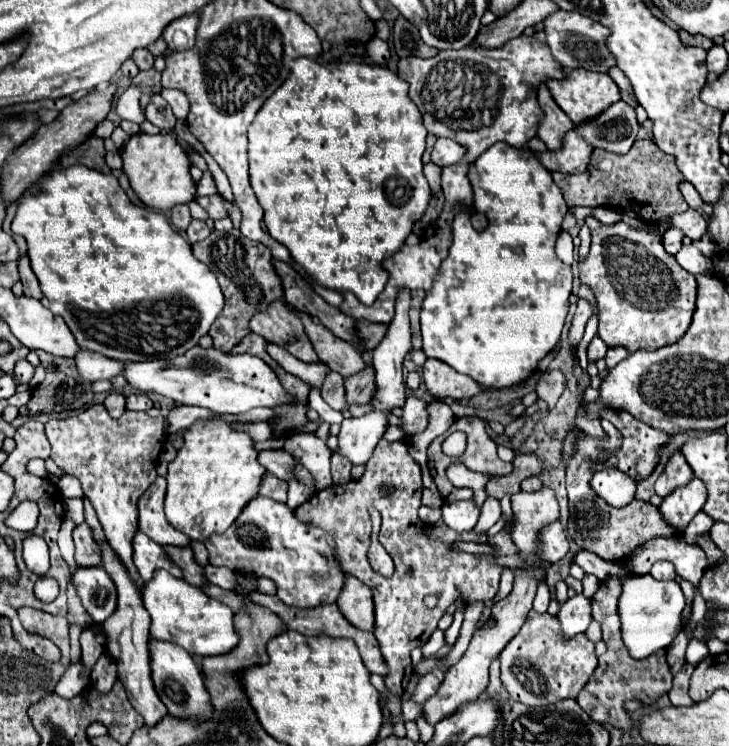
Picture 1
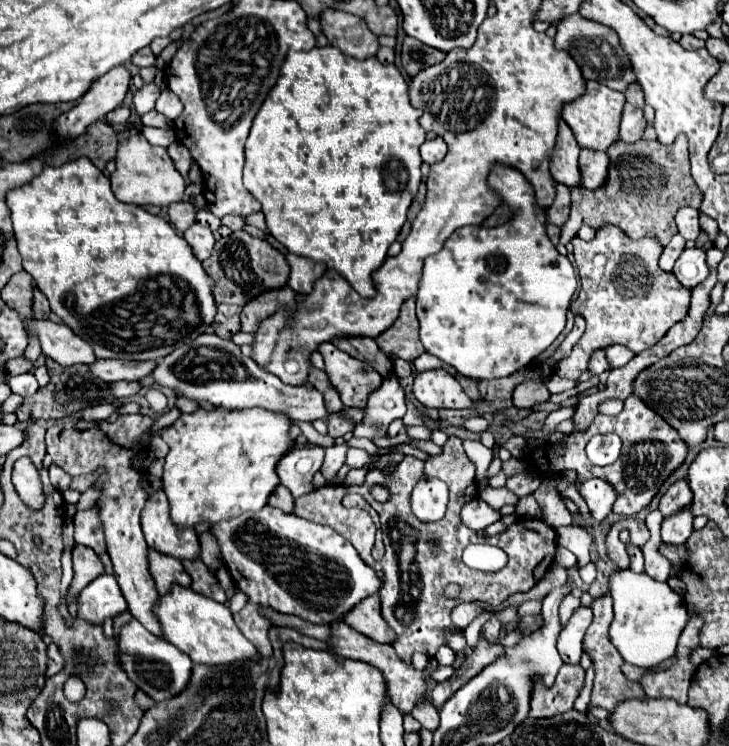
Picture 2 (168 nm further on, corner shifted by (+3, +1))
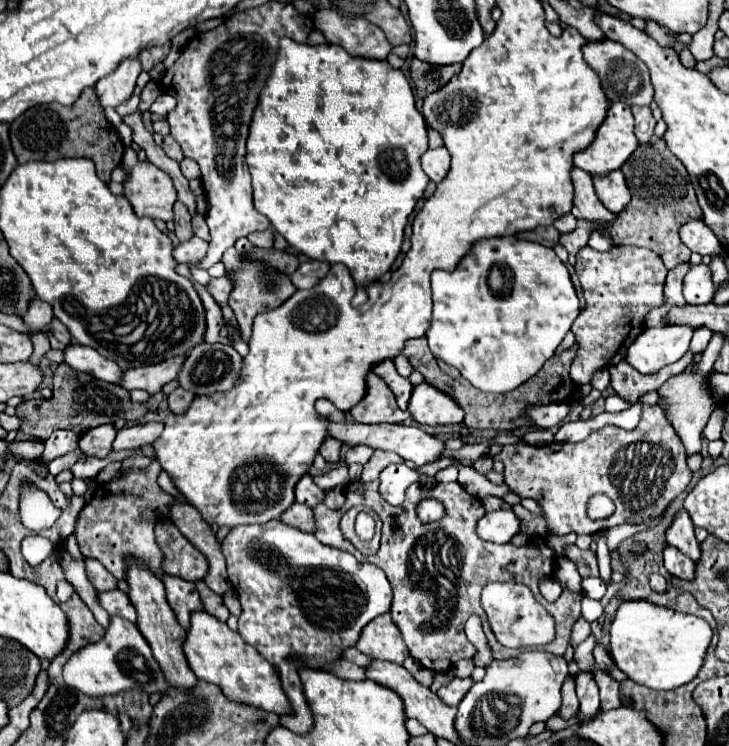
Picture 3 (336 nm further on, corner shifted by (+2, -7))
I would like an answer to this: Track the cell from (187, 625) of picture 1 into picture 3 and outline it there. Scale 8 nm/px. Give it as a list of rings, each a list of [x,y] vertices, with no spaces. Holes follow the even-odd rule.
[[[206,612],[190,614],[190,626],[186,630],[184,640],[184,654],[196,678],[220,686],[228,698],[276,714],[290,712],[290,704],[286,704],[286,696],[282,692],[276,668],[268,664],[250,644],[246,644],[238,632],[232,632],[226,622],[220,622],[212,614]]]

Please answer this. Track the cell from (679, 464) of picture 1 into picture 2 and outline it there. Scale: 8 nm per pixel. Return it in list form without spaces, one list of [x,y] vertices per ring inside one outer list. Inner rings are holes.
[[[679,480],[679,482],[675,482],[675,484],[667,490],[667,494],[661,498],[659,510],[661,510],[661,514],[667,518],[667,516],[673,514],[675,510],[687,508],[687,506],[691,504],[691,498],[693,498],[693,494],[691,494],[691,490],[689,490],[687,480]]]

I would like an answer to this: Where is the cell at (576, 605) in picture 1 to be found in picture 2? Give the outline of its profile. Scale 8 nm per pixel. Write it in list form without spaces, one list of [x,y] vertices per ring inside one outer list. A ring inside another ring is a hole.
[[[581,606],[573,614],[573,620],[569,620],[565,630],[561,630],[561,636],[557,640],[557,650],[559,650],[565,664],[579,664],[581,654],[583,654],[581,642],[583,642],[585,630],[591,624],[591,618],[593,618],[593,612],[585,606]]]

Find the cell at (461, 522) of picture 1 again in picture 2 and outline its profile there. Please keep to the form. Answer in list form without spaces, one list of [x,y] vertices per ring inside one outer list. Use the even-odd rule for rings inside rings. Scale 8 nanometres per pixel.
[[[475,498],[475,500],[471,500],[469,504],[463,506],[461,520],[471,530],[483,532],[487,526],[491,526],[497,520],[501,520],[501,512],[499,510],[493,510],[489,504],[485,504],[483,500]]]

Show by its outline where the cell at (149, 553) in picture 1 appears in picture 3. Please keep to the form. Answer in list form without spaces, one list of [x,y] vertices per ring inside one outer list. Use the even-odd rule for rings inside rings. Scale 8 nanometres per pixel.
[[[162,574],[162,582],[166,588],[168,604],[172,606],[178,622],[186,628],[190,624],[190,612],[202,610],[202,602],[194,582],[188,582],[170,574]]]

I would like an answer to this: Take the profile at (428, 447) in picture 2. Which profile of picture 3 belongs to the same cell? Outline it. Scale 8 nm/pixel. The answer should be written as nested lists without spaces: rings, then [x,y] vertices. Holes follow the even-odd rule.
[[[452,458],[452,464],[458,468],[458,482],[470,492],[474,494],[476,498],[486,498],[488,494],[490,496],[500,496],[502,500],[506,500],[508,504],[520,504],[521,498],[518,494],[514,494],[506,484],[502,486],[496,486],[492,484],[484,474],[476,472],[474,466],[466,466],[462,464],[458,458]]]

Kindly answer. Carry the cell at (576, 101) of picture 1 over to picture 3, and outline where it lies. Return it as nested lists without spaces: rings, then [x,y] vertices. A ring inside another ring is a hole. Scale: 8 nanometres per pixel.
[[[610,102],[606,118],[602,120],[602,126],[596,130],[594,142],[574,154],[574,164],[588,174],[608,174],[610,170],[618,170],[626,158],[636,150],[638,140],[634,136],[634,118],[630,112],[630,106],[626,102]]]

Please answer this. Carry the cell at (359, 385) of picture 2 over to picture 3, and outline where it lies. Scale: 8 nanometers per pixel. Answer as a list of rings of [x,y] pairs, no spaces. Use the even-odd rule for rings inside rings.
[[[376,374],[366,376],[366,394],[362,402],[358,402],[350,410],[352,418],[362,424],[380,424],[380,422],[408,422],[412,418],[408,412],[402,412],[396,404],[392,390],[378,378]]]

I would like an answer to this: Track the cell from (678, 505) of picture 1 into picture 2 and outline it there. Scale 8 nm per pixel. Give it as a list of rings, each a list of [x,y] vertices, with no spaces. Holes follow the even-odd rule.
[[[683,508],[675,512],[673,516],[665,518],[661,524],[661,538],[665,544],[671,544],[671,546],[683,546],[689,540],[691,532],[693,532],[691,508]]]

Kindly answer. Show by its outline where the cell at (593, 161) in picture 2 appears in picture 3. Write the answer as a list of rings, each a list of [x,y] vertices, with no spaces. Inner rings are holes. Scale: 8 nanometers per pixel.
[[[614,170],[610,174],[594,176],[592,180],[594,180],[594,188],[596,188],[600,202],[614,214],[622,212],[626,202],[630,200],[630,192],[624,182],[624,174],[620,170]]]

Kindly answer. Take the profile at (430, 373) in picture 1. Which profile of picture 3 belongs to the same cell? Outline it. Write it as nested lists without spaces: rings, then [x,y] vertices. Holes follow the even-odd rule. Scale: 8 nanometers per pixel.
[[[426,382],[414,386],[408,410],[416,422],[428,426],[462,424],[464,420],[462,406],[454,398]]]

